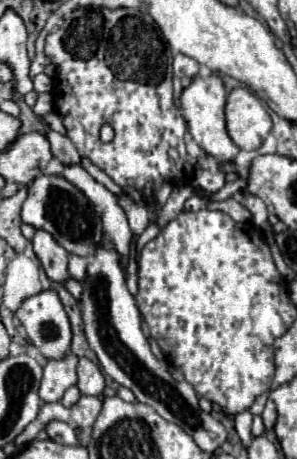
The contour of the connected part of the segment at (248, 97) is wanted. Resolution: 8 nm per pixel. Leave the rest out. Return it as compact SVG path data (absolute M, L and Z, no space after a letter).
M240 86L228 94L226 128L234 144L242 150L256 150L272 130L272 120L262 100Z

